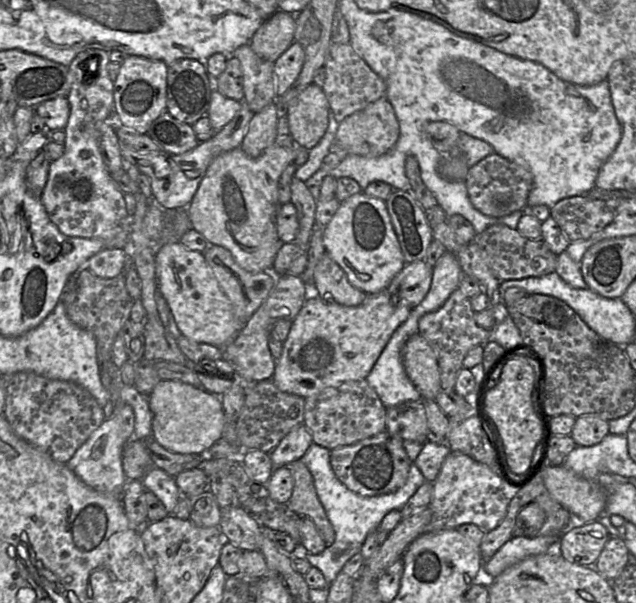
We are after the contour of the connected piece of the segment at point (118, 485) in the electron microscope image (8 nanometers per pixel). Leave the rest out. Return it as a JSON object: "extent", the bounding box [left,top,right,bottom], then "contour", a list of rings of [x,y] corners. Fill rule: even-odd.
{"extent":[66,405,135,496],"contour":[[[121,405],[118,406],[113,414],[106,418],[102,424],[91,434],[91,436],[87,439],[87,441],[75,452],[75,454],[73,455],[73,457],[66,463],[66,466],[87,486],[89,486],[90,488],[92,488],[93,490],[95,490],[96,492],[99,493],[103,493],[103,494],[117,494],[121,492],[121,496],[122,496],[122,487],[125,486],[127,479],[124,475],[123,472],[123,466],[122,466],[122,453],[123,453],[123,449],[124,446],[126,445],[126,443],[132,439],[133,437],[133,433],[134,433],[134,427],[135,427],[135,416],[134,416],[134,412],[133,409],[130,405]]]}

